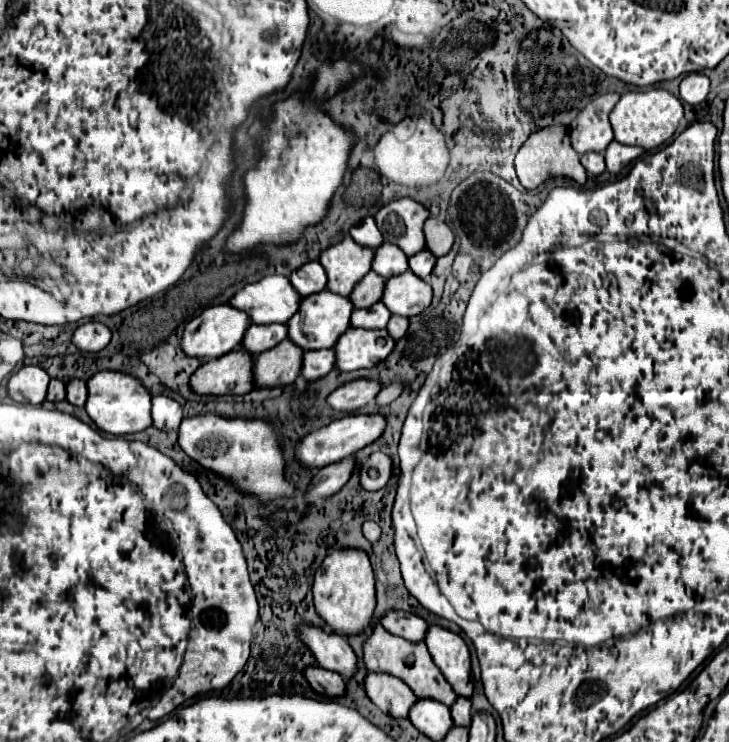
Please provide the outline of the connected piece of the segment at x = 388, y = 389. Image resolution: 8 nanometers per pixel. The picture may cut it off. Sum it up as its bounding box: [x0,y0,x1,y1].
[376,382,404,406]

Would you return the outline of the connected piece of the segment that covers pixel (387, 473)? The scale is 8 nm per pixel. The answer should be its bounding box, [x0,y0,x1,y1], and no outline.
[360,452,392,492]

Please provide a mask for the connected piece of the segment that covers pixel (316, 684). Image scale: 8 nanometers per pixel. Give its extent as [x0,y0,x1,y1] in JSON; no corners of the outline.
[306,666,346,698]

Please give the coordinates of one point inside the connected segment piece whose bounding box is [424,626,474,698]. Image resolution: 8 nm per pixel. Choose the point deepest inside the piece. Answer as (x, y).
(449, 652)

